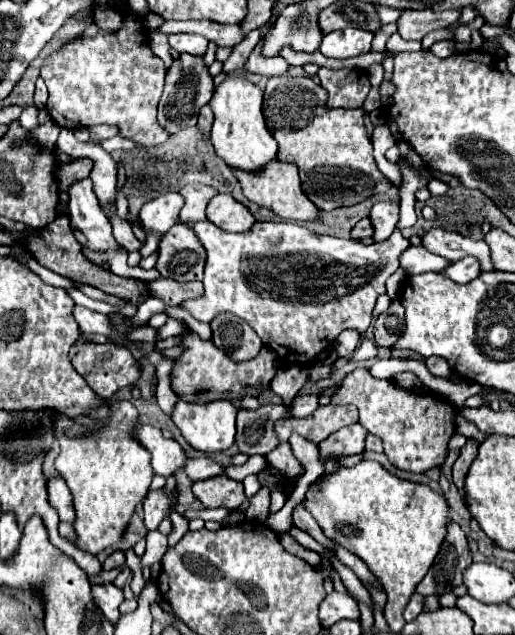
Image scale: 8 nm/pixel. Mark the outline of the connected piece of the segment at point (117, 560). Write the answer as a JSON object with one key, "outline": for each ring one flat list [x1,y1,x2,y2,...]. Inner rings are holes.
{"outline":[[115,551,113,555,109,555,109,557,105,559,103,569,105,569,105,571,111,571,111,569,115,569,115,567,121,567,123,563,125,563,125,553,123,553,123,551]]}

